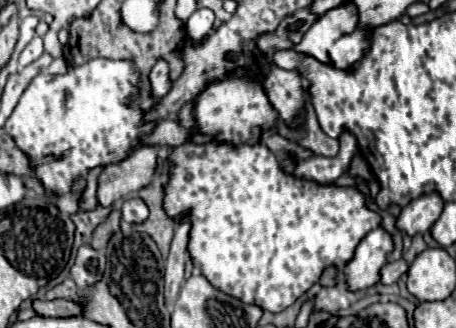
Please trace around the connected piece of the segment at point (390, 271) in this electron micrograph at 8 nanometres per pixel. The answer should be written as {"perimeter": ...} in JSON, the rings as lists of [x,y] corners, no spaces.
{"perimeter":[[[401,258],[401,260],[397,260],[397,262],[391,262],[391,264],[385,264],[383,268],[381,268],[381,272],[379,272],[379,276],[381,276],[381,284],[395,284],[397,280],[399,280],[399,276],[403,274],[403,272],[407,272],[407,268],[409,268],[409,264]]]}

